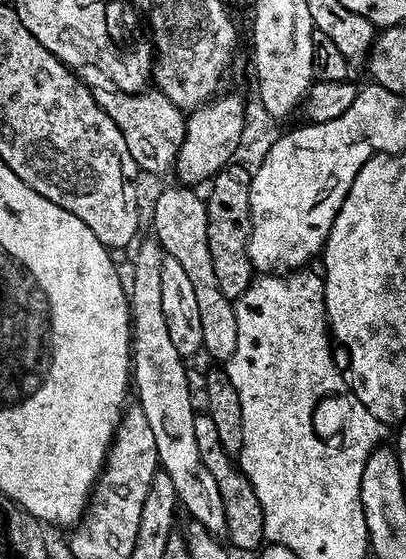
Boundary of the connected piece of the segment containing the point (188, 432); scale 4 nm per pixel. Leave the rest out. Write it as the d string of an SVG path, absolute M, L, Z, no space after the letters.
M148 239L141 246L136 246L137 254L133 257L133 285L128 286L129 315L133 326L131 352L131 385L135 390L135 401L143 407L147 415L147 424L155 434L155 447L160 468L171 475L175 483L177 499L182 510L193 516L196 524L214 535L224 534L225 508L219 487L211 476L211 471L203 467L199 459L199 446L195 443L195 419L193 393L189 390L189 373L185 370L186 358L175 351L171 344L171 335L167 331L167 318L163 316L163 294L159 271L165 254L161 244L155 239Z

